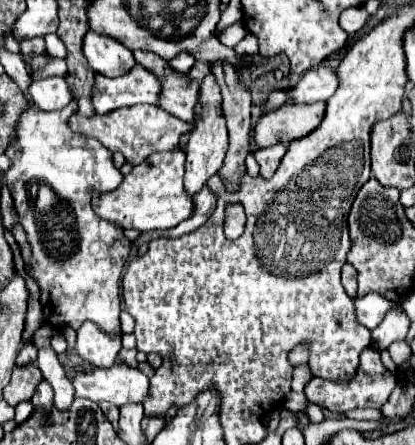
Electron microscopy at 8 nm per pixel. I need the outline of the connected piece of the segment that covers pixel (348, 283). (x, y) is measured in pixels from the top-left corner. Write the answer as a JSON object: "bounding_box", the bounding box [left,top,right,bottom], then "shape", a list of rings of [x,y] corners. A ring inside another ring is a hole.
{"bounding_box":[341,263,357,297],"shape":[[[345,263],[341,275],[343,275],[343,287],[345,287],[347,295],[355,297],[357,295],[357,269],[353,265]]]}

